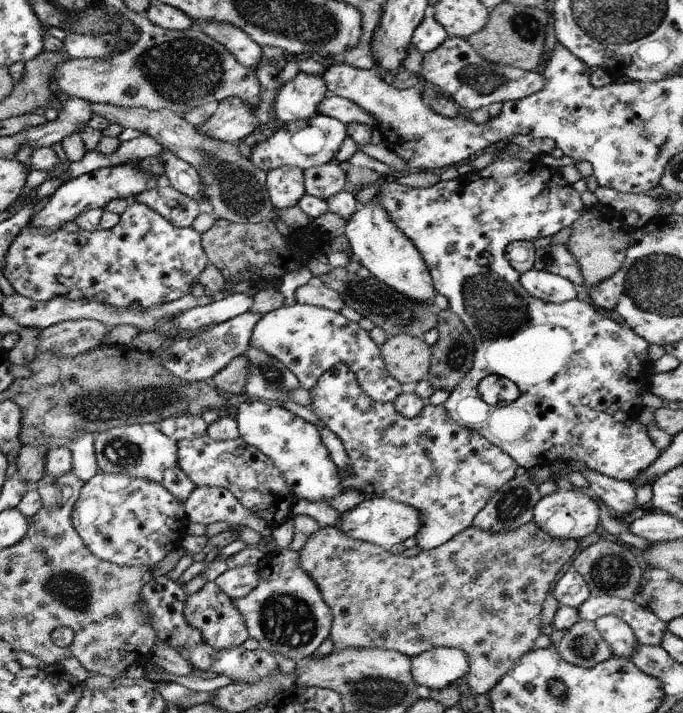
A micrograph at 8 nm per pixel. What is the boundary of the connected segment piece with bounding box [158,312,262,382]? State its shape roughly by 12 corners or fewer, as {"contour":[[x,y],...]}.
{"contour":[[246,312],[176,339],[159,362],[205,381],[242,355],[262,314]]}

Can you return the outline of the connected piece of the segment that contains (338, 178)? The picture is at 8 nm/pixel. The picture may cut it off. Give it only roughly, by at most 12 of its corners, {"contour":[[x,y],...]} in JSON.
{"contour":[[325,162],[302,171],[304,194],[321,200],[348,188]]}

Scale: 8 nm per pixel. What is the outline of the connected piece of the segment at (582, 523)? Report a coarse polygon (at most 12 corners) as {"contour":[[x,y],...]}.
{"contour":[[579,489],[539,498],[531,521],[551,538],[577,540],[600,522]]}

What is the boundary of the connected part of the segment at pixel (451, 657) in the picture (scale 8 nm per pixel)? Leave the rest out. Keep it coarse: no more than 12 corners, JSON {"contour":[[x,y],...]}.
{"contour":[[459,648],[410,657],[417,686],[441,690],[467,675]]}

